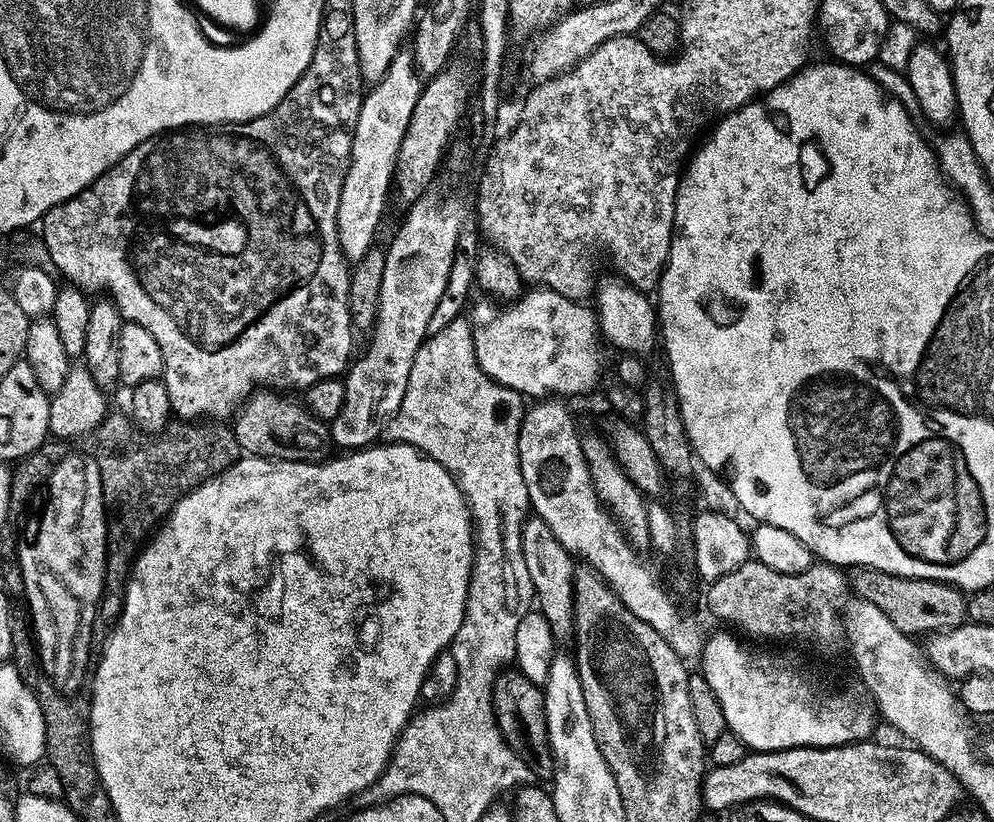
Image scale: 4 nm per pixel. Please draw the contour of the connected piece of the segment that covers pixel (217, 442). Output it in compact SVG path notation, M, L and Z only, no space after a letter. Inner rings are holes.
M112 414L102 427L96 429L95 440L97 450L95 449L94 455L102 470L104 505L108 508L108 577L104 579L104 594L94 632L97 637L108 638L120 623L120 616L124 612L124 598L128 595L128 581L132 579L132 569L136 557L142 551L142 545L161 527L166 514L171 513L192 489L223 472L229 472L234 465L240 463L245 453L235 431L224 422L172 422L163 432L146 438L131 415Z

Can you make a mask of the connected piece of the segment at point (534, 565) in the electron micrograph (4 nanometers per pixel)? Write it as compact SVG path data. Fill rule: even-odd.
M533 515L533 520L524 524L524 533L520 536L520 548L524 551L523 571L530 574L532 586L538 595L538 602L548 608L549 617L559 628L575 629L576 626L576 565L571 553L567 553L564 547L554 538L554 530L542 520L539 515Z

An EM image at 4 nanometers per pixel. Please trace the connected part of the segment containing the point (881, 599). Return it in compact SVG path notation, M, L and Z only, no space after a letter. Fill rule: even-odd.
M870 568L853 571L850 576L850 588L857 592L860 600L870 602L898 626L903 636L913 638L931 637L933 634L952 632L964 627L968 620L968 600L965 593L951 584L939 584L933 580L911 580L885 572L873 572Z

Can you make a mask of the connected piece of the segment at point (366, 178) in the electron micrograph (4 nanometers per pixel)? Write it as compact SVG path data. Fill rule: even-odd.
M402 50L397 53L397 60L375 87L377 90L365 95L355 132L351 166L345 186L338 194L340 202L335 213L340 244L353 265L360 264L373 251L372 246L382 224L388 200L392 198L402 142L424 89L423 83L420 84L421 77L415 65L415 57L409 51L406 52Z

